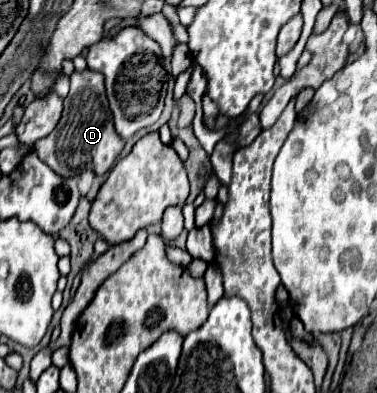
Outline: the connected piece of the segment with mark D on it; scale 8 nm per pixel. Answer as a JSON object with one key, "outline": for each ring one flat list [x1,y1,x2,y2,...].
{"outline":[[74,71,70,75,70,93,64,99,64,113,56,129,34,143,38,157,62,177,74,177,84,169,92,169,96,175,110,171,124,147,124,139,114,129,114,117,106,99,104,75,98,71]]}

